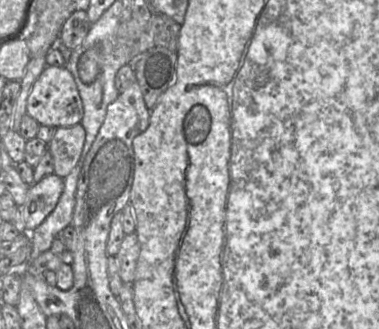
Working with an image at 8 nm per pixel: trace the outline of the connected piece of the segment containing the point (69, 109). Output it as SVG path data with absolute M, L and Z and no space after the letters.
M47 65L32 85L26 110L40 125L57 128L79 124L84 109L72 73L66 67Z

